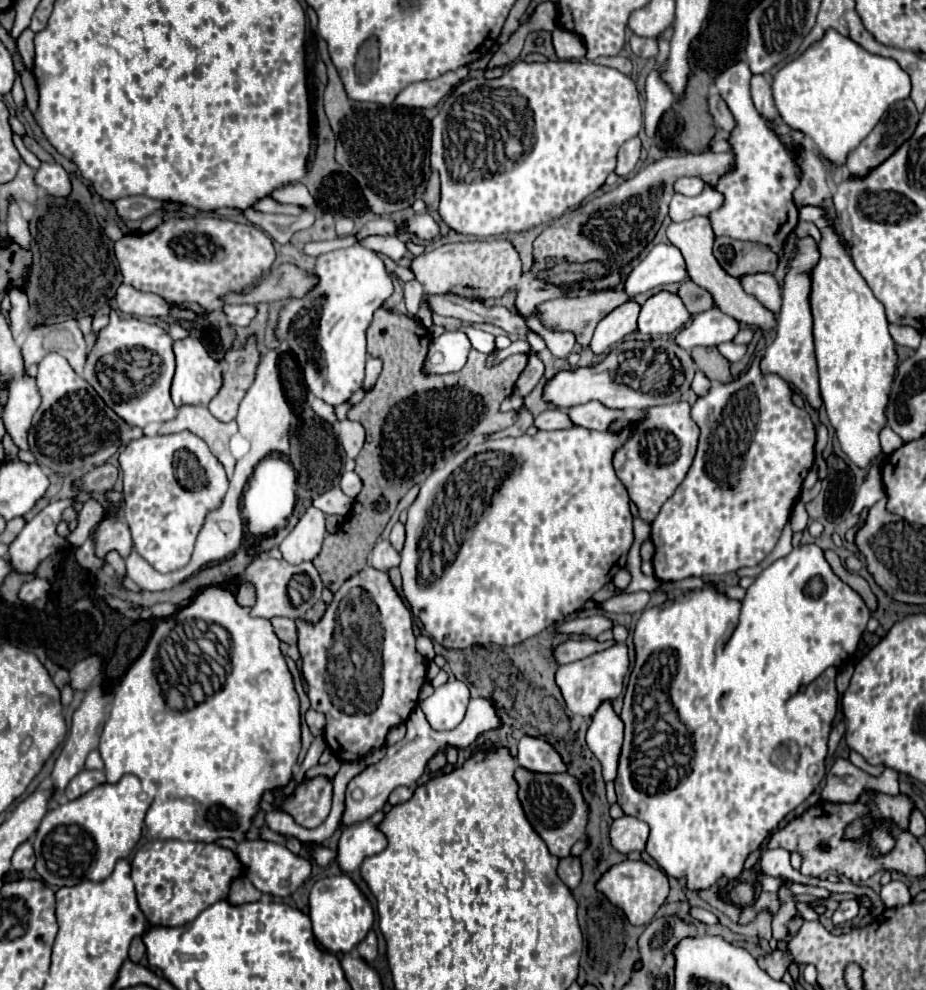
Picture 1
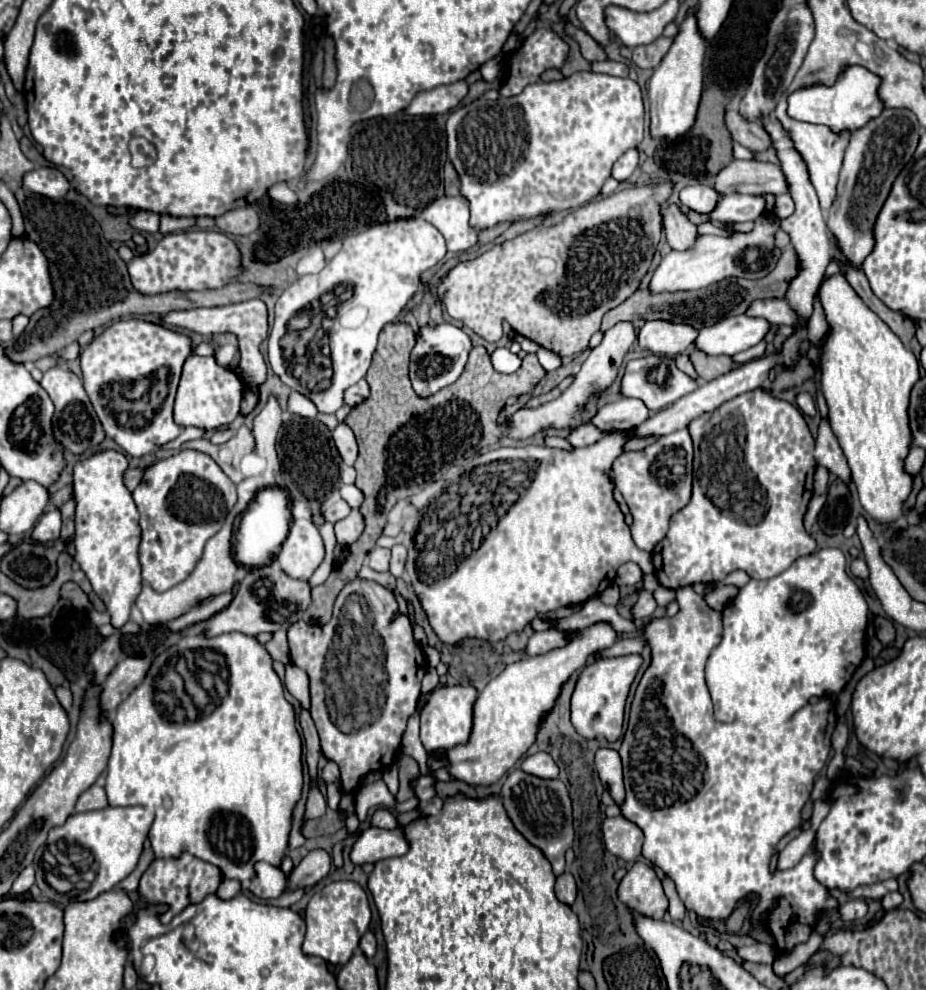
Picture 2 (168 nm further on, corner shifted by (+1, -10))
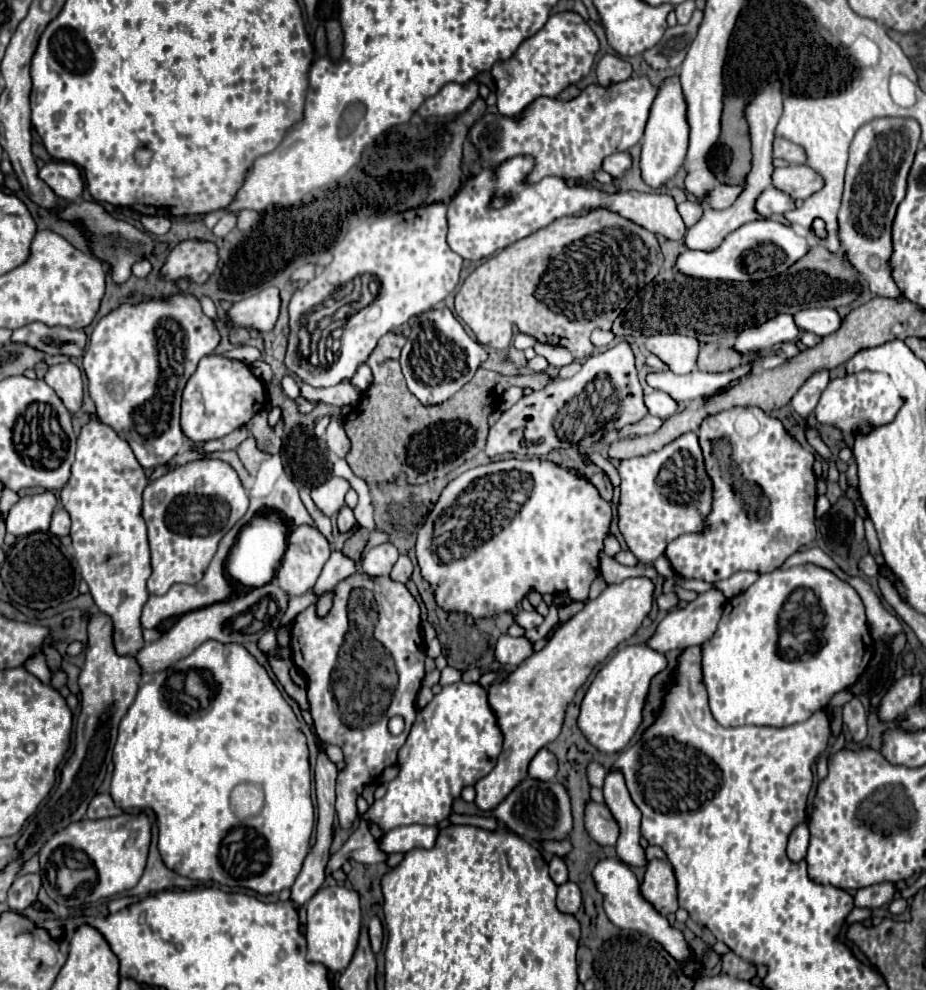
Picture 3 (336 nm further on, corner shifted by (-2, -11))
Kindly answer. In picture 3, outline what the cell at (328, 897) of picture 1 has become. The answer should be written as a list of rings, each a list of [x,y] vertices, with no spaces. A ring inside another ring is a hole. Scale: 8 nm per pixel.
[[[339,885],[319,889],[317,895],[307,903],[307,925],[305,925],[307,961],[321,963],[333,973],[343,971],[355,953],[359,929],[361,929],[359,895],[353,889]]]

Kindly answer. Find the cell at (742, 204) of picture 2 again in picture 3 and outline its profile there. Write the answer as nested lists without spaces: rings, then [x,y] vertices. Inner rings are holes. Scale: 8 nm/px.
[[[767,187],[757,199],[757,211],[761,211],[763,217],[783,215],[791,209],[795,209],[795,201],[777,187]]]

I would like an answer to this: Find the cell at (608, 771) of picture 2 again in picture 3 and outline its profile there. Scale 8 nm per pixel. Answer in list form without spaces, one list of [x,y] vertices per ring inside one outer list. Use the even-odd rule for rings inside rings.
[[[609,773],[603,785],[605,805],[611,809],[617,825],[619,825],[619,839],[617,839],[617,857],[631,865],[631,867],[645,867],[647,857],[645,849],[641,847],[641,811],[629,797],[625,781],[617,773]]]

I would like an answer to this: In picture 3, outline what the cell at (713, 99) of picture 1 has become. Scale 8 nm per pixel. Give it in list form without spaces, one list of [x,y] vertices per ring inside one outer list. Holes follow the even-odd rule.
[[[781,137],[775,139],[773,155],[779,157],[779,159],[785,159],[785,161],[789,161],[789,163],[799,163],[799,165],[807,161],[807,155],[805,155],[805,151],[803,151],[799,145],[789,143],[789,141],[781,139]]]

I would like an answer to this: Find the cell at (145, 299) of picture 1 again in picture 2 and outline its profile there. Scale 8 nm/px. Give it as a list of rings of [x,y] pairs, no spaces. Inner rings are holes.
[[[260,298],[240,302],[240,304],[230,304],[230,306],[216,306],[216,308],[194,308],[194,310],[174,310],[164,316],[160,316],[162,324],[166,326],[176,326],[182,330],[198,332],[198,334],[210,334],[210,332],[232,332],[238,342],[240,342],[240,368],[248,374],[248,386],[256,388],[266,380],[266,364],[264,358],[258,350],[260,342],[266,340],[268,336],[268,312],[266,306]]]

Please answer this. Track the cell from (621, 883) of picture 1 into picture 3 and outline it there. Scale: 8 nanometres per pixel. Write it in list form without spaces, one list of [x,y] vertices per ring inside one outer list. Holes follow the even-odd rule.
[[[667,859],[649,861],[641,883],[641,893],[661,915],[677,911],[677,879]]]

